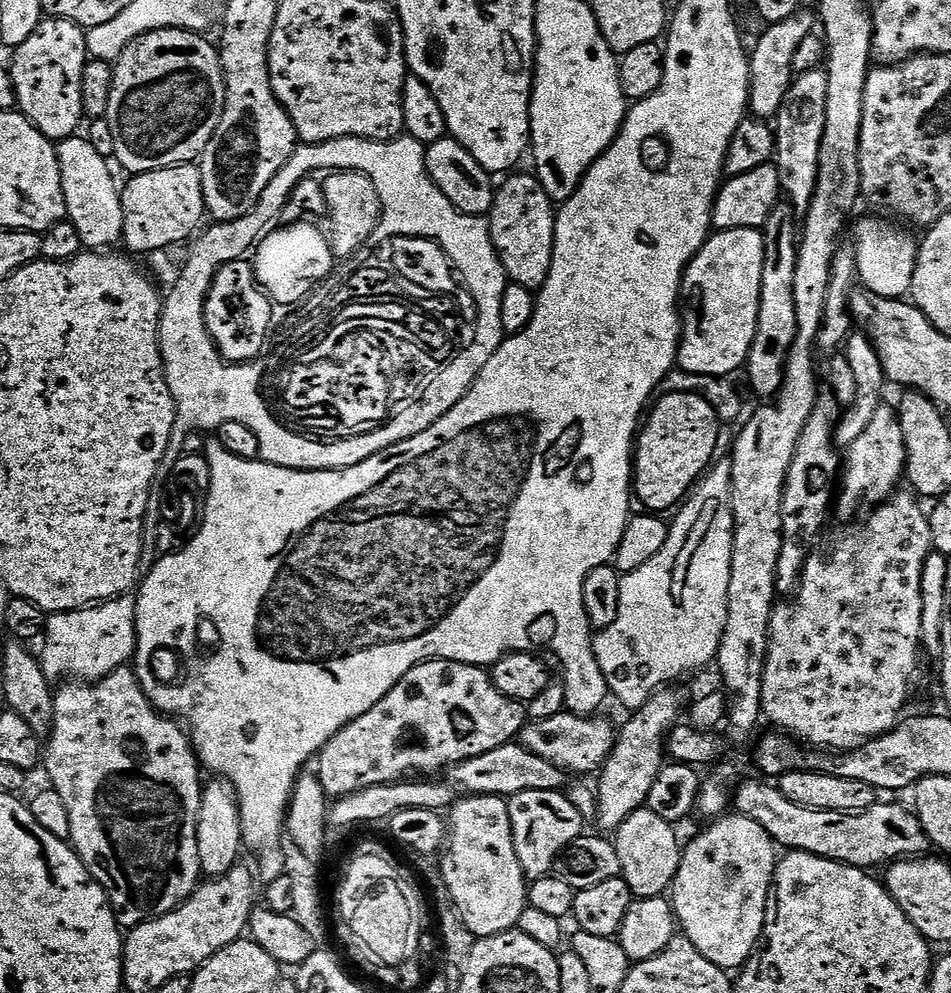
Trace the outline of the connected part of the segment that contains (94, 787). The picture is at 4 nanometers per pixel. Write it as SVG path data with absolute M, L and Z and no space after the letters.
M125 666L116 672L111 672L104 680L92 683L68 682L61 688L64 689L61 692L59 689L55 693L56 721L53 722L52 731L46 740L46 755L42 761L42 768L43 771L48 771L47 783L55 788L58 794L62 794L66 802L66 810L70 810L72 847L80 855L80 860L86 866L88 874L103 886L104 893L108 895L108 900L116 911L117 924L121 929L131 930L140 924L145 924L148 920L170 914L175 908L181 908L201 883L202 873L198 858L198 814L202 795L202 779L200 780L202 768L198 763L196 749L192 747L191 735L175 719L163 715L152 705L131 667Z

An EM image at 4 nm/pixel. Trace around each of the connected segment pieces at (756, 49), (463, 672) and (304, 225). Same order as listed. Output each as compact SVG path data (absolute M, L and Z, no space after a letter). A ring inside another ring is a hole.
M801 10L791 16L786 22L769 24L763 30L764 33L756 40L756 45L751 45L748 65L752 74L752 82L748 91L748 107L751 115L756 118L774 118L780 112L782 102L790 90L794 79L792 63L794 62L794 50L802 46L802 42L813 35L818 20L807 10Z
M428 660L405 674L382 698L382 702L330 738L328 745L318 754L318 777L328 798L343 798L379 784L404 782L417 774L443 773L453 764L461 764L463 760L513 743L525 723L525 705L502 694L483 667L453 660Z
M301 178L292 187L292 192L284 196L284 208L276 212L278 219L284 223L269 232L261 248L242 254L242 260L234 262L234 264L246 264L248 266L246 276L261 276L264 282L262 286L270 286L270 294L274 294L274 298L280 298L284 302L298 300L314 280L322 278L328 272L330 264L336 266L336 258L342 253L342 250L338 250L336 232L330 231L321 221L302 220L308 198L310 196L306 192L306 184ZM288 219L291 220L291 224L287 224Z

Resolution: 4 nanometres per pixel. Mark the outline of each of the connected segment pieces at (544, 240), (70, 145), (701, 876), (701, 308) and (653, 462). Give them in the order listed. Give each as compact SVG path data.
M509 175L505 179L509 180L501 188L499 185L495 189L496 197L492 203L491 213L487 217L488 229L509 281L539 290L547 282L552 269L558 212L535 175L516 175Z
M83 136L63 140L57 147L63 196L67 204L67 217L78 230L84 247L104 250L121 243L124 234L124 211L121 204L121 189L113 175L107 157L98 154L92 142Z
M725 814L707 827L689 844L687 841L680 857L680 869L670 889L670 899L683 935L694 942L696 949L714 962L714 966L740 970L753 959L764 936L764 926L770 916L770 897L774 892L778 845L762 826L758 826L758 822L739 814Z
M743 228L742 230L726 230L725 232L721 232L719 230L713 231L711 235L709 235L708 241L705 242L703 247L700 248L700 253L697 254L696 257L692 260L692 263L688 265L687 271L684 272L684 279L682 281L682 292L686 297L686 304L688 300L688 312L686 308L686 315L682 320L682 343L680 345L680 355L678 357L678 368L681 372L689 372L690 374L702 374L703 376L723 376L725 378L731 377L733 374L731 372L736 372L745 367L748 363L748 355L750 354L750 350L752 349L752 343L754 342L754 338L756 337L756 327L758 326L758 314L760 313L760 291L762 290L762 272L764 270L764 232L758 228Z
M670 392L661 395L655 404L656 409L647 413L646 423L638 432L638 447L634 452L634 496L648 507L645 509L649 513L664 514L667 508L675 509L709 471L722 424L710 402L694 392Z

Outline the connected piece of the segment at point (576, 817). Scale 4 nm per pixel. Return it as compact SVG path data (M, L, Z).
M526 790L522 794L514 794L508 800L508 813L512 823L514 850L529 881L549 875L569 846L586 832L586 821L563 791Z

